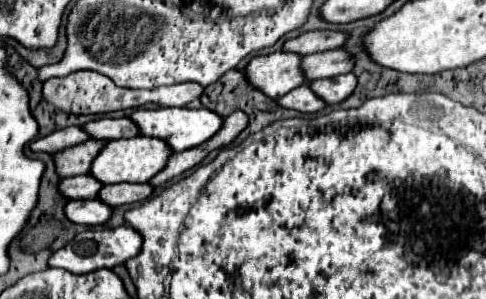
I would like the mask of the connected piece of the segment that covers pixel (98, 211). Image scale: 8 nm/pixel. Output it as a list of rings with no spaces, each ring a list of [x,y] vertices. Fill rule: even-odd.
[[[100,198],[94,200],[70,200],[66,204],[66,216],[76,224],[88,226],[102,226],[112,218],[114,208],[106,206]]]

